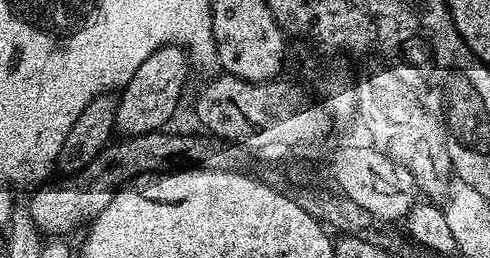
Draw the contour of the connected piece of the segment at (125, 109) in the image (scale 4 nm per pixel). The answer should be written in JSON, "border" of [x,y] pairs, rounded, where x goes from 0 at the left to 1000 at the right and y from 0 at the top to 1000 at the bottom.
{"border":[[[347,174],[308,205],[308,221],[300,221],[300,236],[292,236],[292,252],[276,267],[259,333],[245,341],[237,504],[247,508],[245,519],[255,531],[331,504],[369,399],[386,275],[390,279],[390,248],[373,182]]]}

